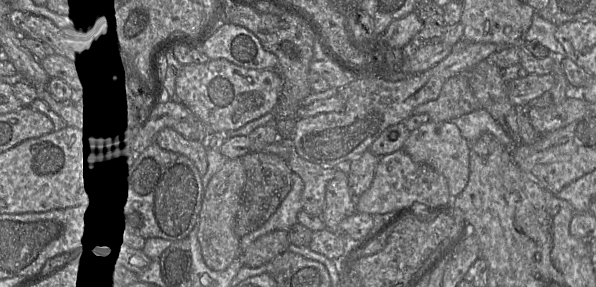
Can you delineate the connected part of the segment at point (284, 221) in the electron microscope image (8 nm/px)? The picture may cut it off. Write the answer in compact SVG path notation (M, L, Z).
M292 172L292 187L275 213L257 230L240 238L240 251L245 251L259 237L276 230L289 231L298 222L297 215L303 210L301 194L304 184L300 176Z

